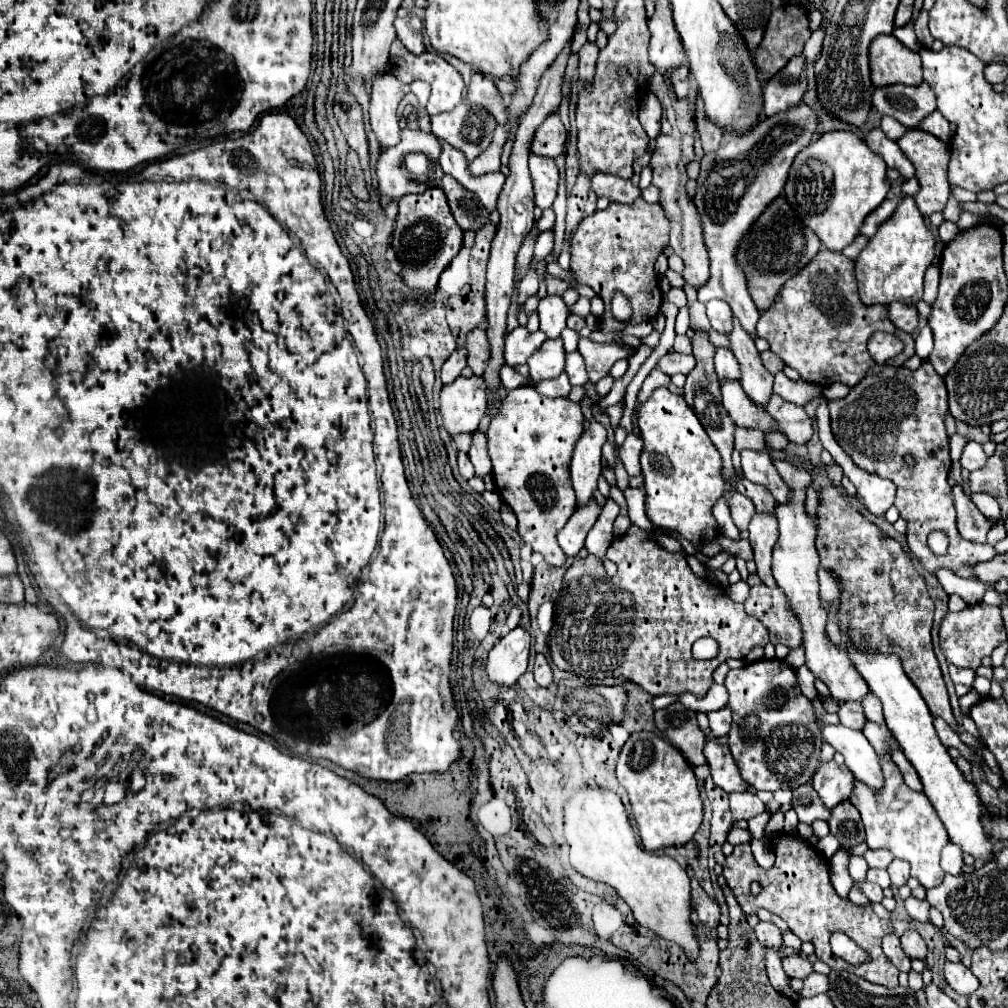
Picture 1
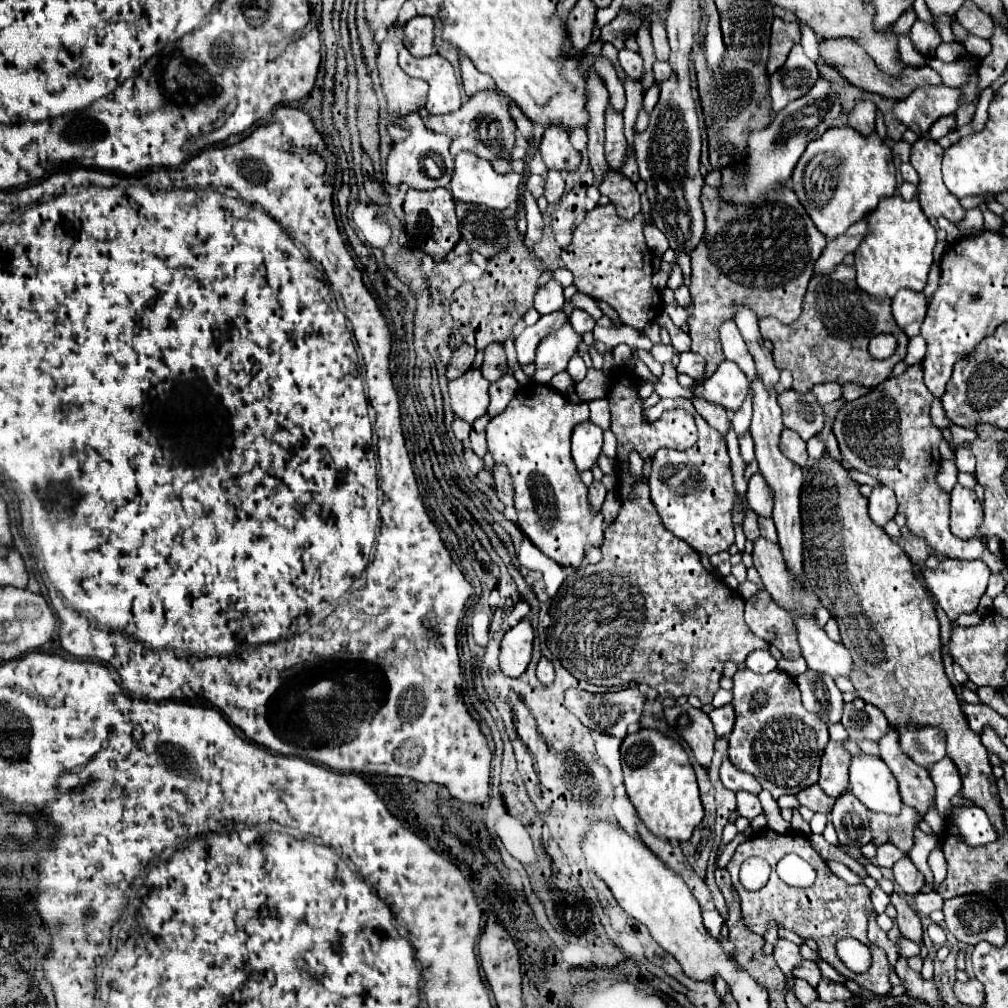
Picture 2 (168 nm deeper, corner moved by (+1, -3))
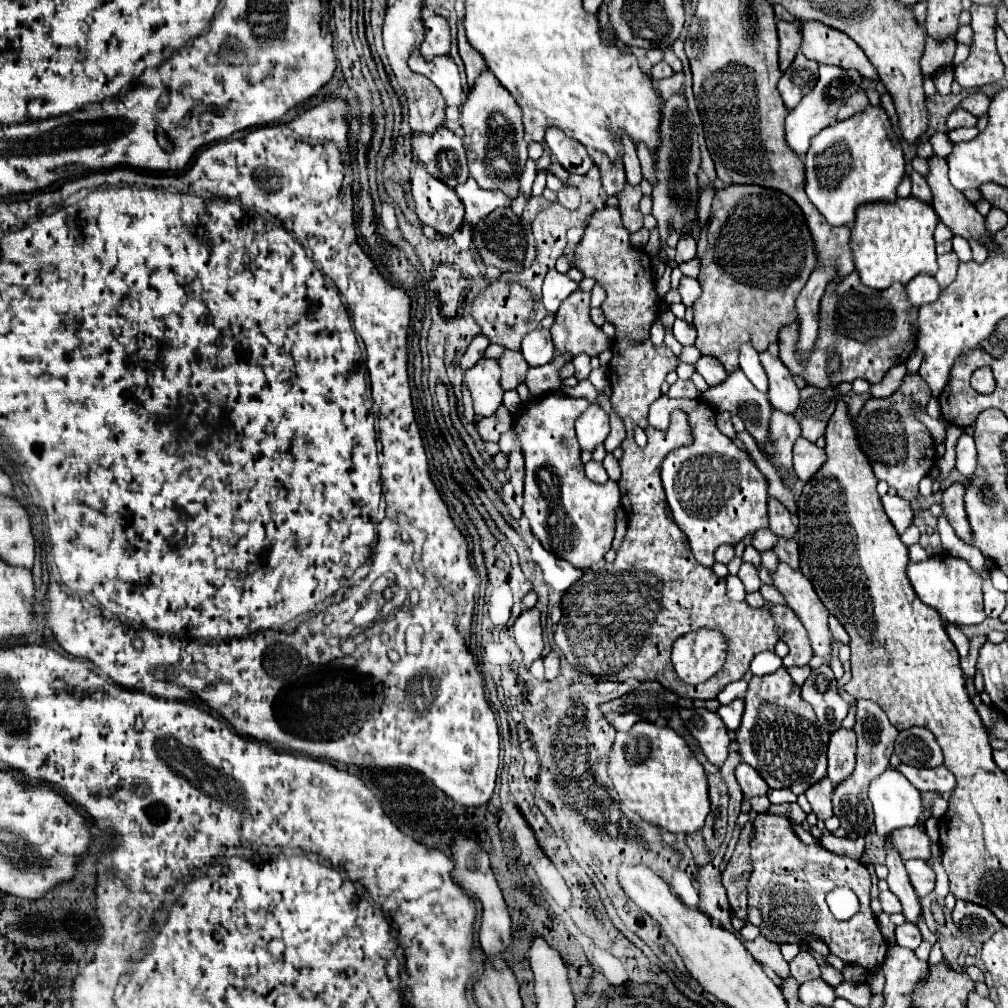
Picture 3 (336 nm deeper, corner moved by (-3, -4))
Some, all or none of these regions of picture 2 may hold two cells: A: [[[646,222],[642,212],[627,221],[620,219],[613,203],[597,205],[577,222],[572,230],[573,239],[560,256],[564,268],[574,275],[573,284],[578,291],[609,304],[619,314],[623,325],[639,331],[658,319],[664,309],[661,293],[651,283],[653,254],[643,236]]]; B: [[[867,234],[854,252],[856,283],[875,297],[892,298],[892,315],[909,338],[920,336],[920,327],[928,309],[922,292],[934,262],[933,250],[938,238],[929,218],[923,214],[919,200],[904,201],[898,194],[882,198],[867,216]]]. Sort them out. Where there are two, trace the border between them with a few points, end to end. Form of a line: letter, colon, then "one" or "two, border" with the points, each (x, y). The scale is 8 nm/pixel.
A: one
B: two, border (921, 292), (911, 288), (902, 288), (891, 297)

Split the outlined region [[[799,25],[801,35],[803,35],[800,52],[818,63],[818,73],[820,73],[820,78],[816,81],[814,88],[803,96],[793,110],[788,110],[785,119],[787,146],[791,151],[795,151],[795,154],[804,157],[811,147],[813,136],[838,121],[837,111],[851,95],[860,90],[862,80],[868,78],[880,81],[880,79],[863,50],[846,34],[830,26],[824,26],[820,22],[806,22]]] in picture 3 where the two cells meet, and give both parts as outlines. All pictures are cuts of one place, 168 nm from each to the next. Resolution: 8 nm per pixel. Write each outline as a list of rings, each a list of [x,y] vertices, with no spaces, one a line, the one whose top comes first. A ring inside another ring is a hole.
[[[820,22],[800,23],[803,41],[800,52],[818,65],[855,70],[861,77],[880,81],[879,74],[852,38]]]
[[[818,65],[820,78],[816,81],[814,88],[803,96],[799,104],[788,110],[785,119],[785,141],[791,151],[804,157],[811,147],[811,139],[827,126],[837,122],[837,111],[849,97],[858,92],[863,77],[855,70],[839,68],[838,66]]]

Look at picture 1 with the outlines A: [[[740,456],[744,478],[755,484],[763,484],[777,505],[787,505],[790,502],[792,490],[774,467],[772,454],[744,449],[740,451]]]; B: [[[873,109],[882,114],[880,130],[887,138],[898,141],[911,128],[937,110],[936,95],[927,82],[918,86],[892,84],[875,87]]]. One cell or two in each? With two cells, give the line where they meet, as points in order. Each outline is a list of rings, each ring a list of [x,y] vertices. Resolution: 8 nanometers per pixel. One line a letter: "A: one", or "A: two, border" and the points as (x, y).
A: one
B: two, border (883, 115), (893, 117), (908, 129)

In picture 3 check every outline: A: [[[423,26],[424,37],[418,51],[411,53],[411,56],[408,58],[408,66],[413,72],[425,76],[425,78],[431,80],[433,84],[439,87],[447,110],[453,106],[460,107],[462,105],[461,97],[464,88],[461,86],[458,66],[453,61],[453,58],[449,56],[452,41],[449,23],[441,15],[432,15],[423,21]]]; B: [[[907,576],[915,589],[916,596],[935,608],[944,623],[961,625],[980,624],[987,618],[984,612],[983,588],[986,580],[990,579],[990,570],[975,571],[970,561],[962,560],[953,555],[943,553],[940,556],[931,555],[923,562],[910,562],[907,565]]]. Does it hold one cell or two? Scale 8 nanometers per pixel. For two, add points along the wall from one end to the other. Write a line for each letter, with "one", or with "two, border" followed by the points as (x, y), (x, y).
A: two, border (418, 50), (425, 60), (430, 60), (436, 55), (448, 55)
B: one

